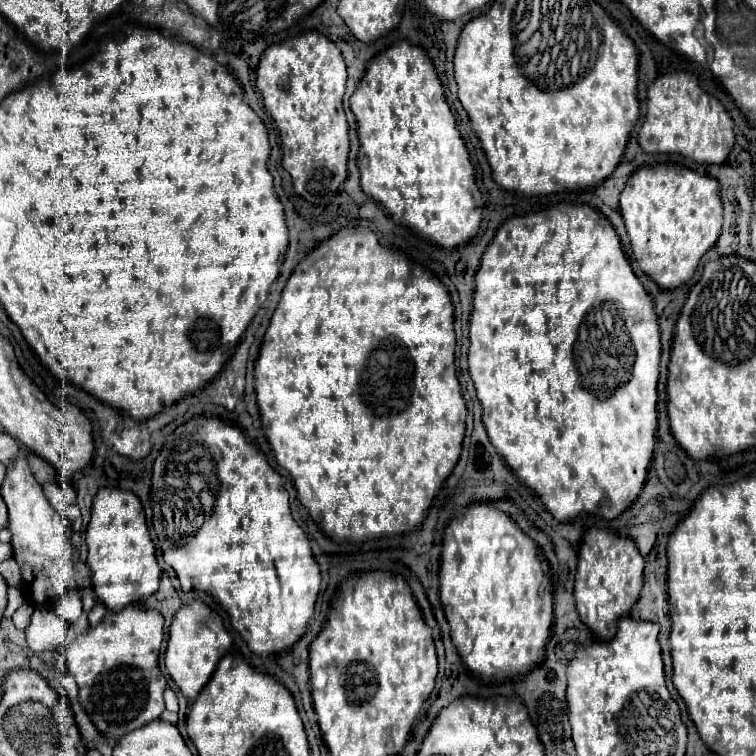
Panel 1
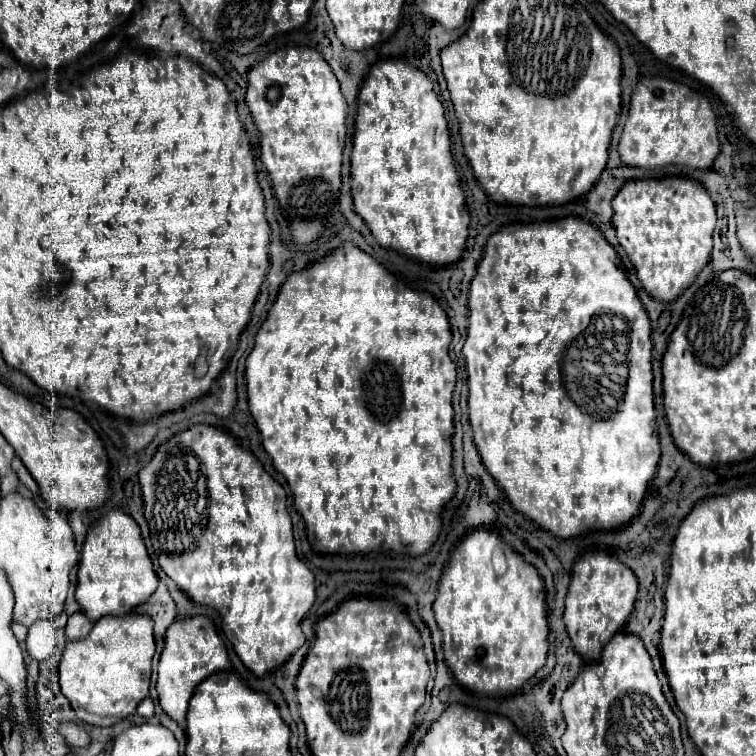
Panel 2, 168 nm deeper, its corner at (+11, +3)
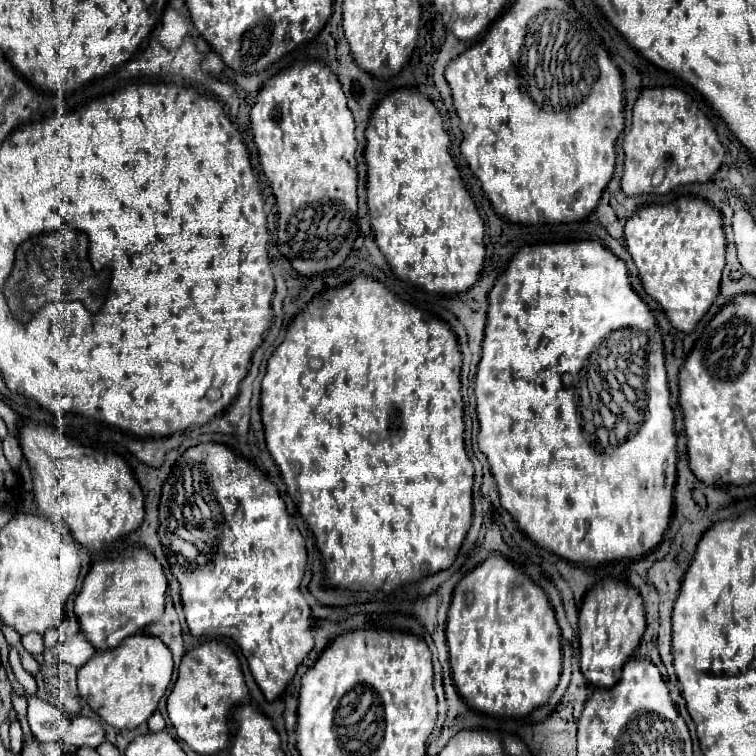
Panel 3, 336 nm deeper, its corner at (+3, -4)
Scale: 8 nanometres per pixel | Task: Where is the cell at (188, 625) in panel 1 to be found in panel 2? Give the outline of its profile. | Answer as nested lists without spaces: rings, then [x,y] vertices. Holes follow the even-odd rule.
[[[198,615],[198,617],[174,621],[170,629],[166,631],[166,645],[158,663],[156,691],[158,691],[160,707],[172,721],[176,721],[182,729],[186,729],[188,701],[194,695],[196,687],[212,673],[220,673],[228,669],[230,669],[230,659],[228,659],[226,647],[222,639],[218,637],[216,627],[210,617]]]

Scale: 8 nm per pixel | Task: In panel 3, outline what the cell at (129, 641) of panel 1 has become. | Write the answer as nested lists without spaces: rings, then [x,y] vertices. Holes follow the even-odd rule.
[[[134,634],[120,646],[110,650],[98,650],[78,670],[78,696],[110,726],[136,728],[146,722],[158,708],[170,678],[172,678],[172,654],[164,642],[156,636]]]

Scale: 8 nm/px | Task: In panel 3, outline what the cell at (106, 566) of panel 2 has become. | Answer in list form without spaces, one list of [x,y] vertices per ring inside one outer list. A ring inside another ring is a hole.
[[[134,546],[116,558],[98,560],[92,564],[84,578],[82,592],[74,600],[74,612],[78,616],[80,630],[94,648],[114,648],[124,638],[142,632],[144,626],[160,618],[164,612],[166,590],[168,582],[162,566],[146,546]]]

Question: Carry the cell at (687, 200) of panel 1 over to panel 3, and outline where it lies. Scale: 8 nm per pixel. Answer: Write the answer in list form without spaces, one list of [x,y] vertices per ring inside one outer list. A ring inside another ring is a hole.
[[[682,196],[682,206],[676,202],[642,206],[628,218],[624,240],[644,290],[662,306],[676,330],[692,332],[718,296],[724,270],[726,238],[720,210],[694,196]]]

